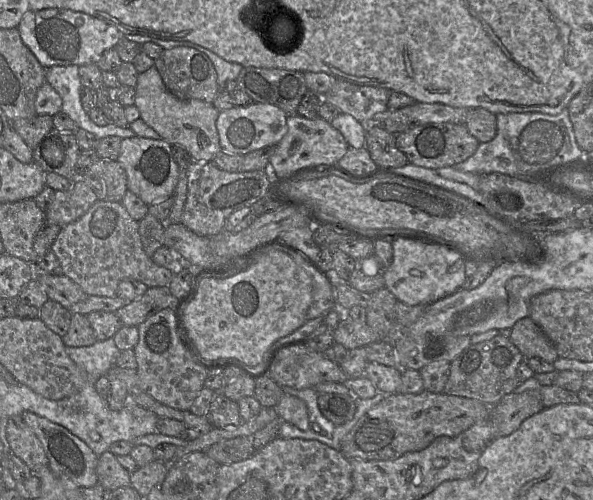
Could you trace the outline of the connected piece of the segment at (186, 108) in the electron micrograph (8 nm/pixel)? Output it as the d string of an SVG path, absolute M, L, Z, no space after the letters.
M155 65L143 73L138 73L134 105L140 112L140 118L154 129L160 135L160 138L171 145L179 145L185 148L191 154L193 161L210 162L221 151L219 135L216 128L216 120L220 111L212 103L196 99L180 100L175 97L164 85Z

